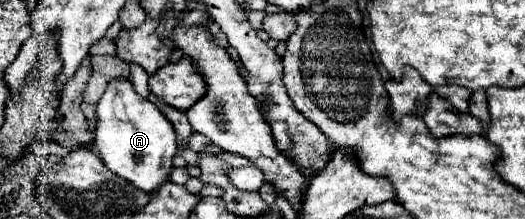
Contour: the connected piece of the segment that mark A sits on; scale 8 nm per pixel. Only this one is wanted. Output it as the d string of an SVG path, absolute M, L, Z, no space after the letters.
M111 79L103 97L97 103L97 125L95 125L95 149L107 169L135 187L153 193L159 183L167 181L171 171L171 159L177 153L177 137L173 125L165 115L141 97L131 79Z

